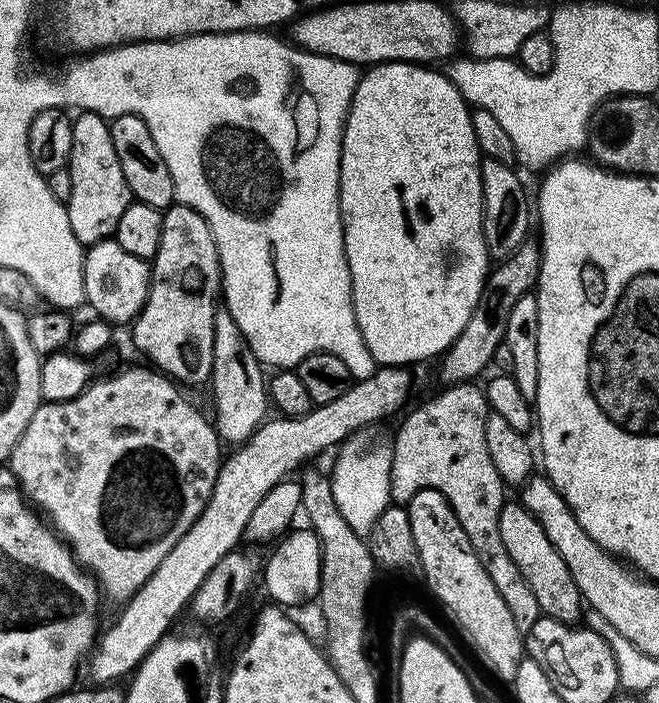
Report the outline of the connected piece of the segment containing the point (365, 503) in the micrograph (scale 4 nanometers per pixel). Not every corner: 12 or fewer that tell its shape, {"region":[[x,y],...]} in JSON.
{"region":[[356,436],[330,472],[334,502],[369,535],[391,501],[392,450]]}

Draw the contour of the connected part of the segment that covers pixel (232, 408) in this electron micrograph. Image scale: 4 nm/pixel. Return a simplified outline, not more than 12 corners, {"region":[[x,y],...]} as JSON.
{"region":[[214,318],[212,404],[239,446],[270,412],[268,380],[238,322]]}

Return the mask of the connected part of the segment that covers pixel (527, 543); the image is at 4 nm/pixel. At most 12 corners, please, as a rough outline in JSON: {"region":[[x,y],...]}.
{"region":[[505,502],[498,526],[541,613],[579,625],[586,605],[538,518]]}

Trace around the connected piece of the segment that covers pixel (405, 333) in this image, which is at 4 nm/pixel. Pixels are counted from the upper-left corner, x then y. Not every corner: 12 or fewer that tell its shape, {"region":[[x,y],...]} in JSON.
{"region":[[377,64],[340,147],[358,330],[447,352],[490,271],[443,71]]}

